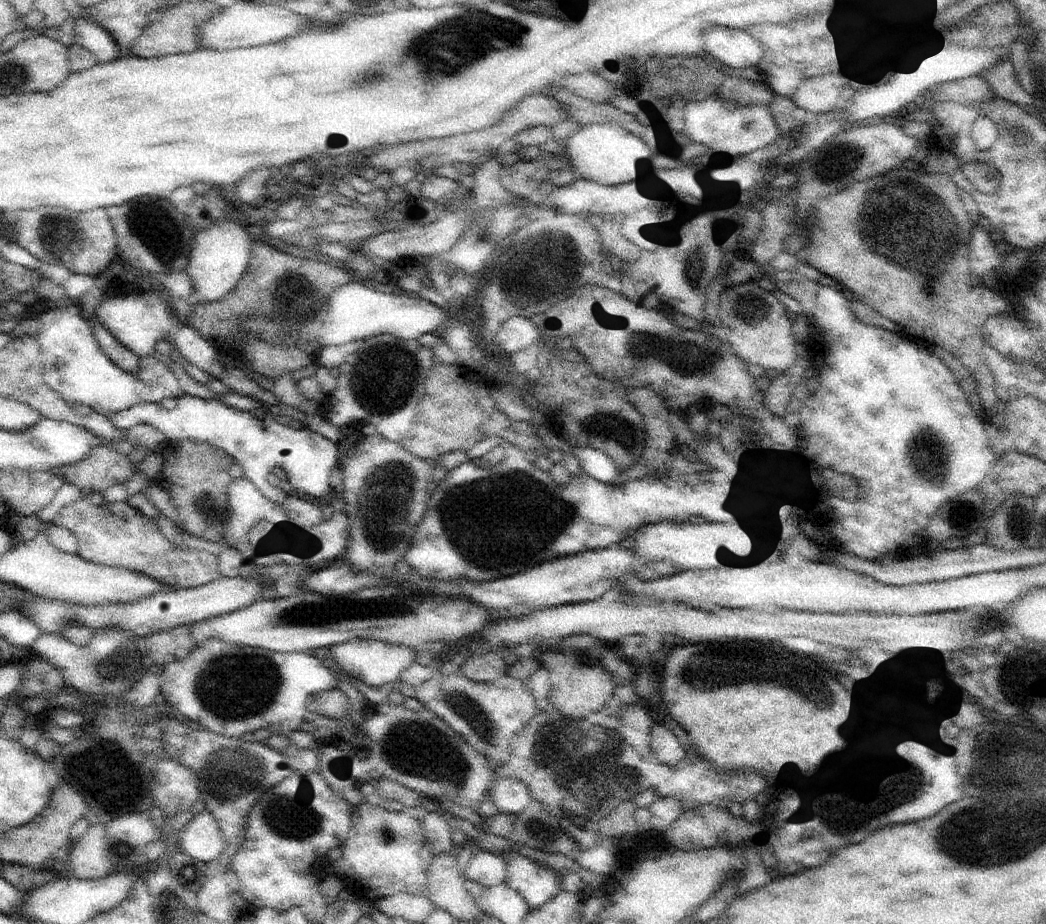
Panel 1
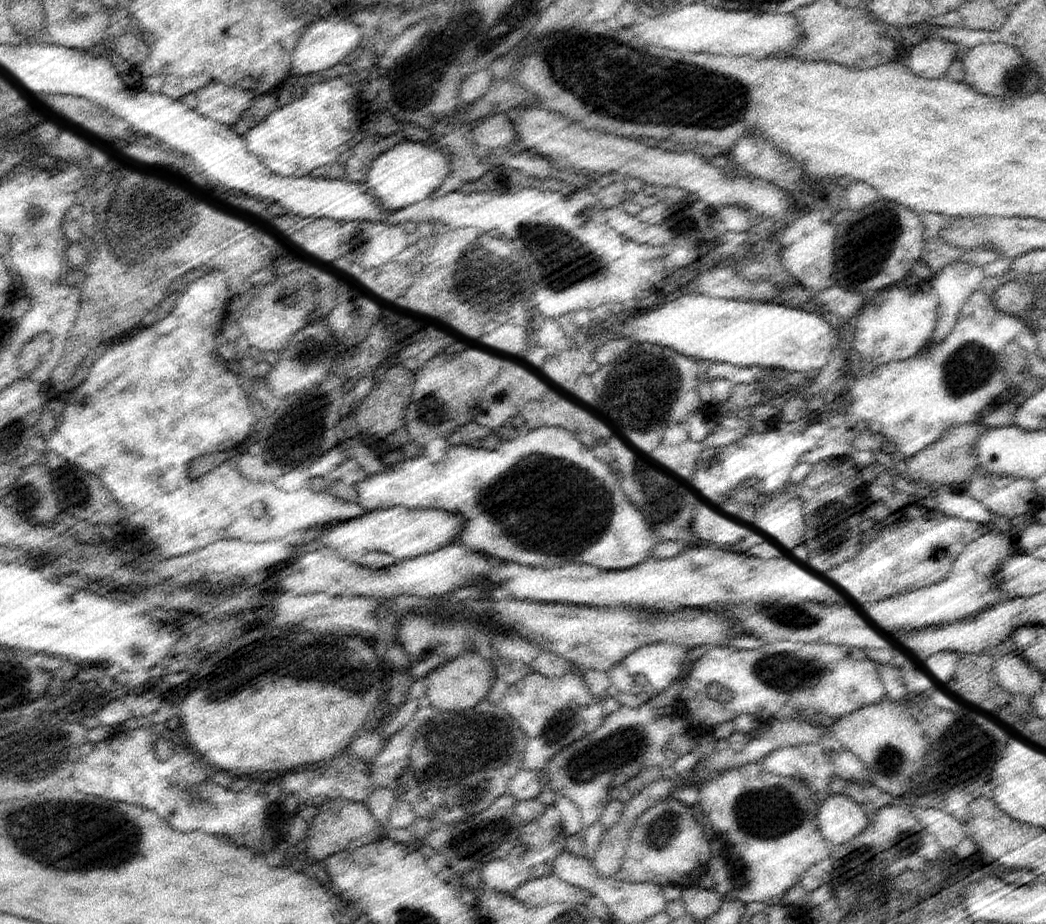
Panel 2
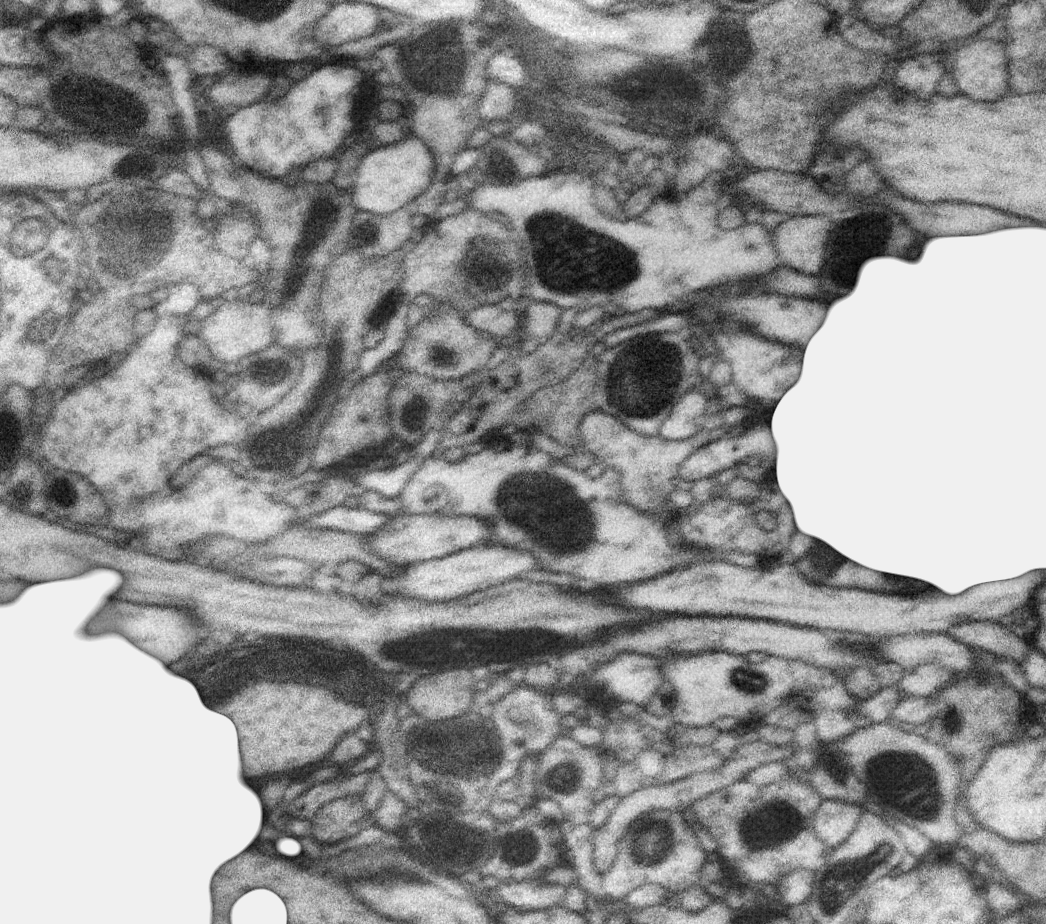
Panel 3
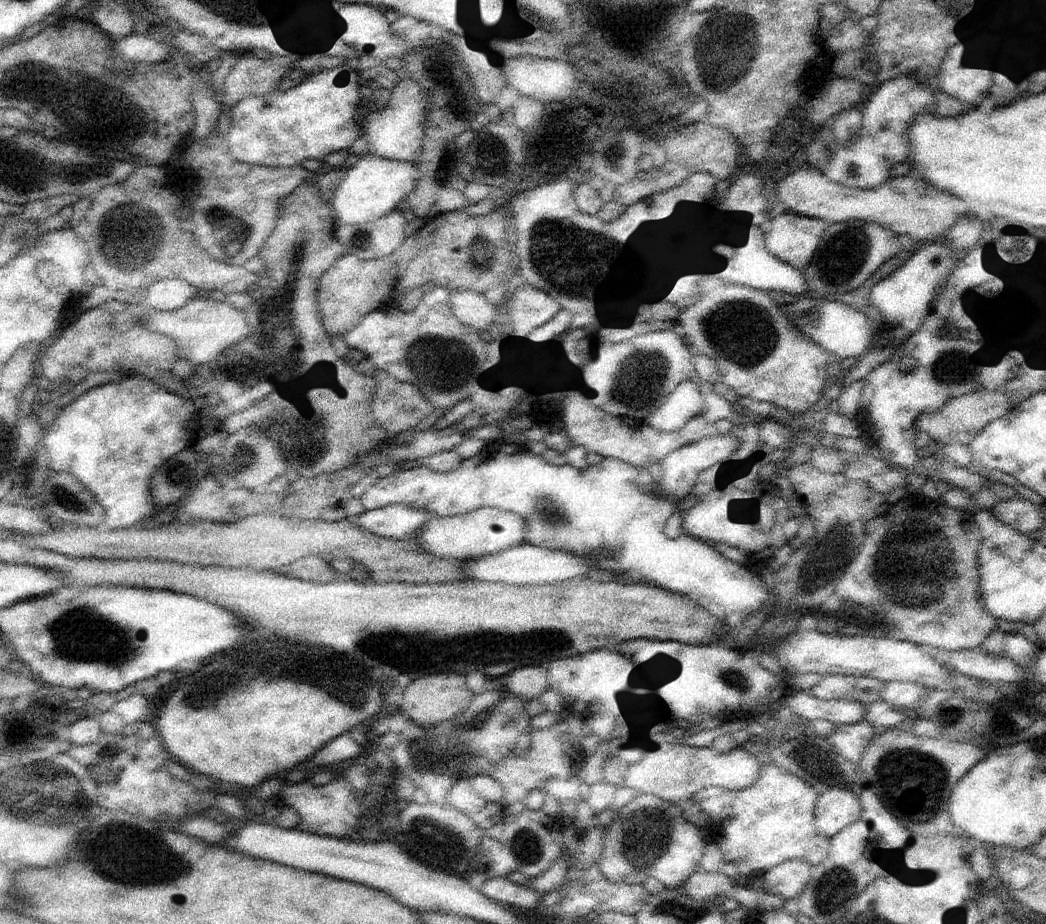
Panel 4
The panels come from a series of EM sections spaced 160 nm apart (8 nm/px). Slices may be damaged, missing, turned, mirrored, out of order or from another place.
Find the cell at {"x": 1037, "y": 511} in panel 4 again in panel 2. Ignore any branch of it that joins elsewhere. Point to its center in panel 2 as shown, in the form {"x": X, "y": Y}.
{"x": 1039, "y": 541}

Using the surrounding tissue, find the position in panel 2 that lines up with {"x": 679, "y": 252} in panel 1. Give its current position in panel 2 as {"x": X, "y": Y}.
{"x": 356, "y": 268}

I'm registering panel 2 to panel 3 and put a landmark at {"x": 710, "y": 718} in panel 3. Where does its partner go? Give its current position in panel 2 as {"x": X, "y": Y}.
{"x": 716, "y": 709}

